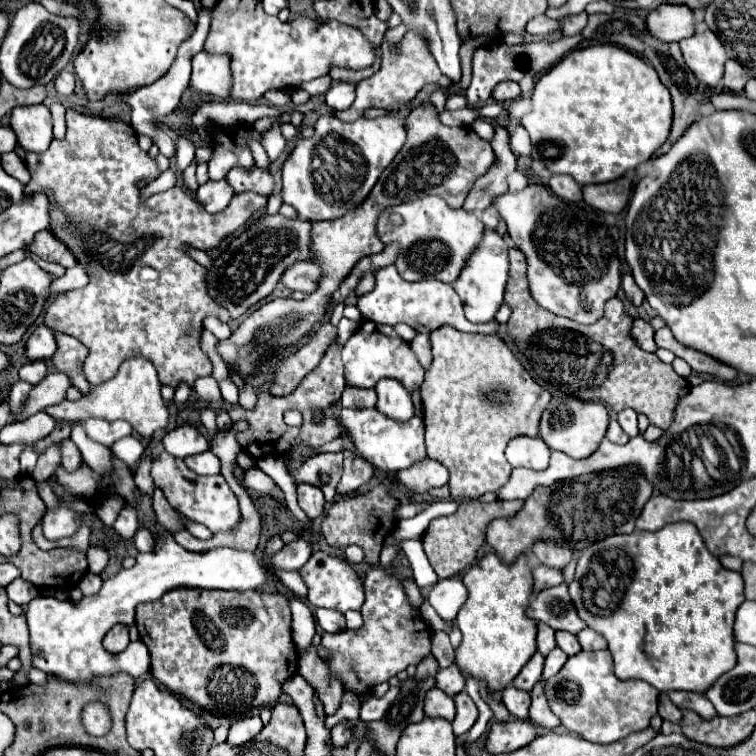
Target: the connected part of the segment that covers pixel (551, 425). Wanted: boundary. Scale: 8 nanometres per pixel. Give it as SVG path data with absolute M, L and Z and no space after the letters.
M573 396L563 398L551 398L547 408L543 410L541 424L539 424L539 436L545 440L545 444L551 450L565 452L571 458L585 458L593 450L597 450L597 444L603 440L609 424L607 408L601 402L583 402Z

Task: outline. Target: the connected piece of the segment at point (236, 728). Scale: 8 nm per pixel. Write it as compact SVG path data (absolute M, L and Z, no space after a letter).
M255 714L255 716L245 716L241 718L239 722L235 722L229 730L229 744L233 746L239 746L239 744L245 744L249 740L253 740L261 730L261 718Z

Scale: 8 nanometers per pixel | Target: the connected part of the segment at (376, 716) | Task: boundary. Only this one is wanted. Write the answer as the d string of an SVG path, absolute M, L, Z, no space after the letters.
M399 686L389 688L389 692L387 692L383 698L373 698L373 696L371 696L365 704L361 704L361 718L365 718L367 722L381 720L383 714L385 714L385 710L389 708L389 704L395 700L397 690L399 690Z

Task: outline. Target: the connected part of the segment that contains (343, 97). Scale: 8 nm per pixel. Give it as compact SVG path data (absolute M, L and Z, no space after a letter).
M337 82L327 92L327 104L333 110L347 110L355 100L355 86L351 82Z

